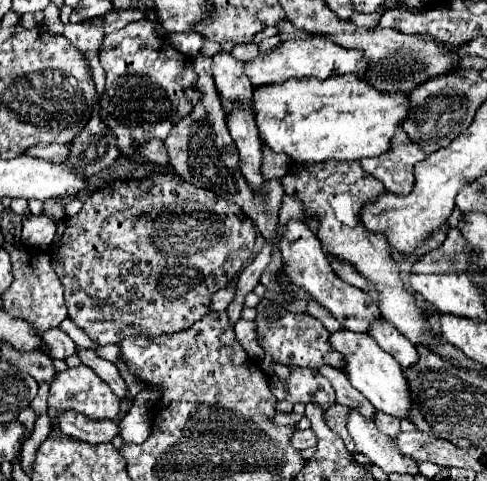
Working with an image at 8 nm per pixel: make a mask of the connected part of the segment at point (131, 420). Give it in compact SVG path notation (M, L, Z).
M131 406L129 412L119 420L119 434L125 442L145 442L151 432L151 416L147 408Z

